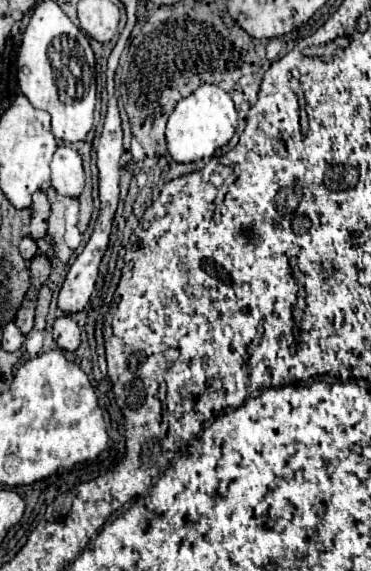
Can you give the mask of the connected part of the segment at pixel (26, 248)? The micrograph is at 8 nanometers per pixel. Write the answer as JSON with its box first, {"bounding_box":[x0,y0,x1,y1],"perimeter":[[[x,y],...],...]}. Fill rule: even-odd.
{"bounding_box":[19,238,37,260],"perimeter":[[[23,238],[21,244],[19,244],[19,252],[25,260],[31,260],[35,254],[37,254],[37,244],[33,238]]]}

